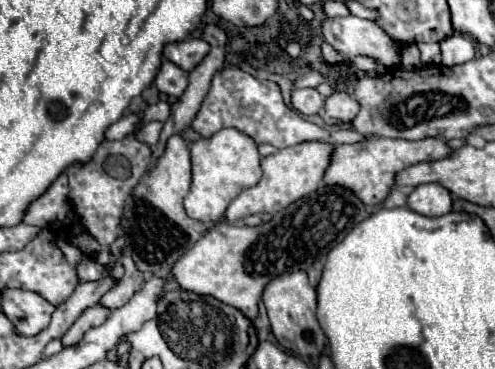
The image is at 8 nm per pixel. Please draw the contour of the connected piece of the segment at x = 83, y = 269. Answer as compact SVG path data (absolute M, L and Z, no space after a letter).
M83 256L83 262L77 266L77 272L79 272L79 280L81 282L91 282L91 280L99 280L99 276L103 276L105 266L97 264L89 256Z

